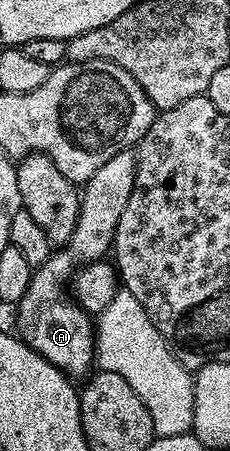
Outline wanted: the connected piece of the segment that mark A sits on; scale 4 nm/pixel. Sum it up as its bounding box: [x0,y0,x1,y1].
[16,150,136,379]

